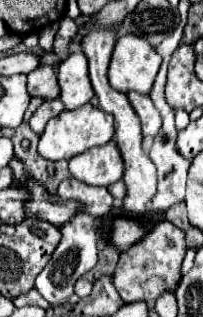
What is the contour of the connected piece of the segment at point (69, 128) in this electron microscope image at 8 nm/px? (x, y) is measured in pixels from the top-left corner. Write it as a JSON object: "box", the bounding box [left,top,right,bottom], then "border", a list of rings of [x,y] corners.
{"box":[38,104,114,160],"border":[[[86,104],[76,110],[64,110],[62,114],[48,120],[44,132],[40,134],[38,154],[46,160],[62,160],[62,158],[70,160],[72,156],[78,156],[88,148],[106,144],[108,140],[112,140],[112,136],[114,136],[114,116],[106,114],[104,110],[92,104]]]}

